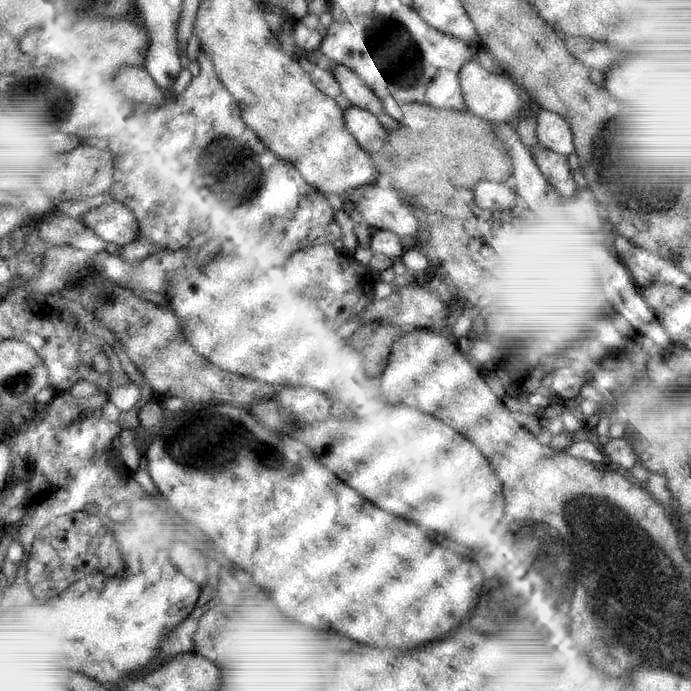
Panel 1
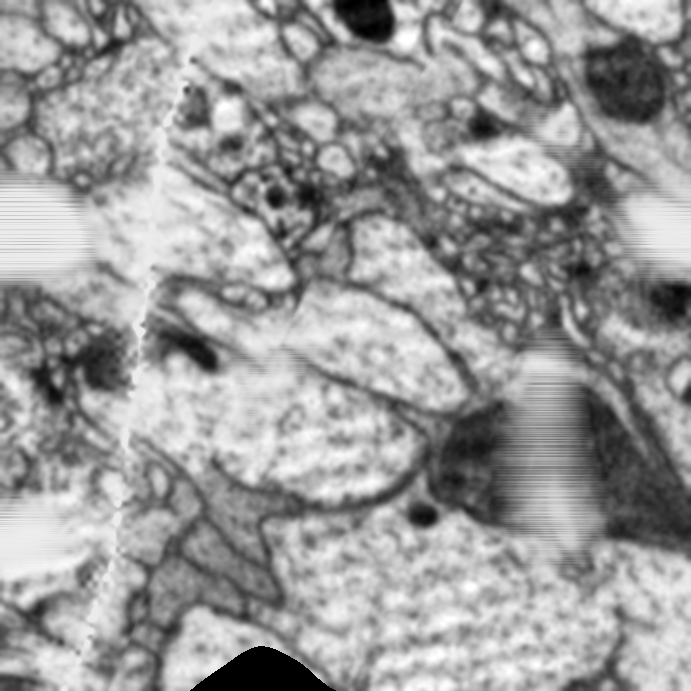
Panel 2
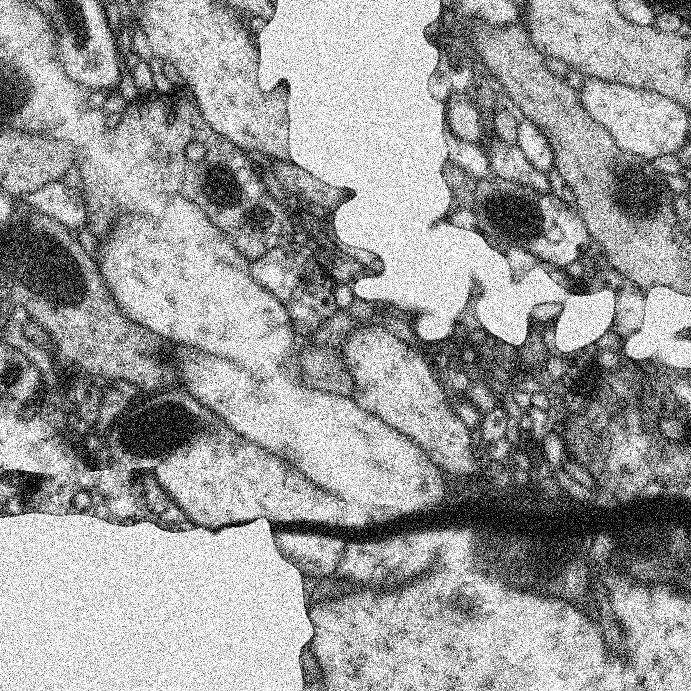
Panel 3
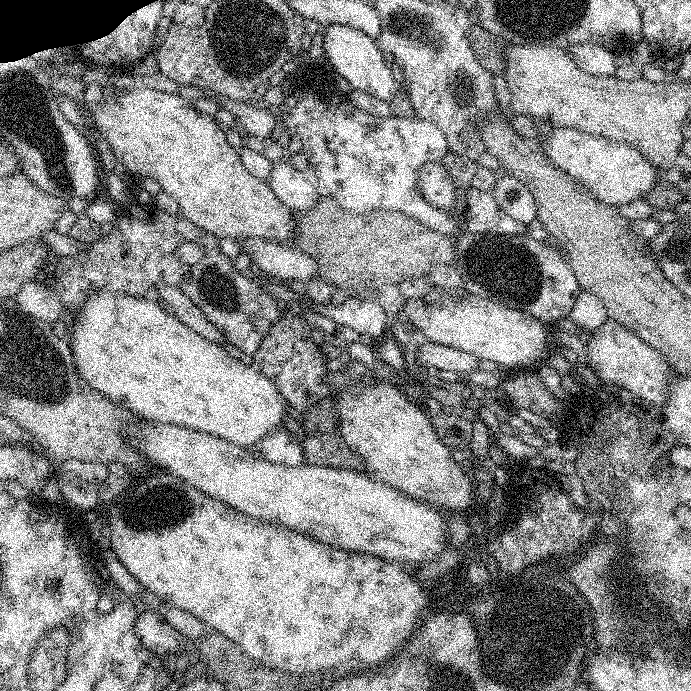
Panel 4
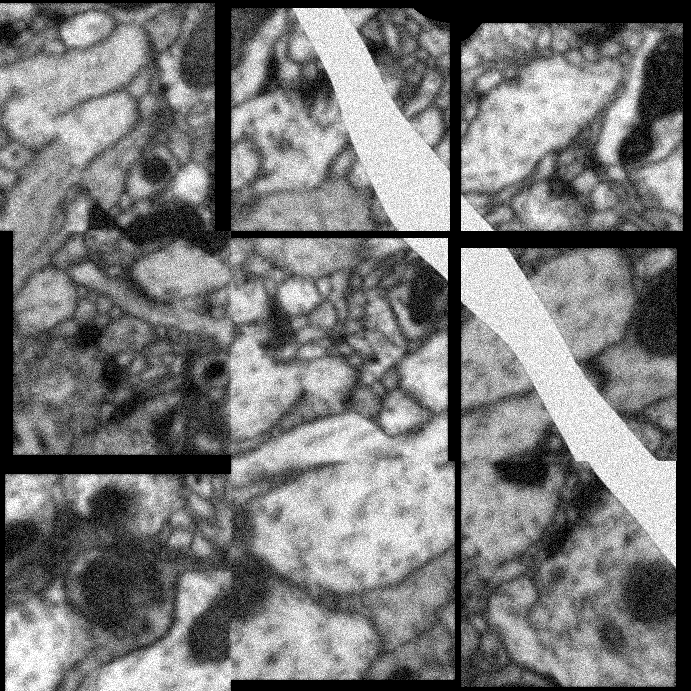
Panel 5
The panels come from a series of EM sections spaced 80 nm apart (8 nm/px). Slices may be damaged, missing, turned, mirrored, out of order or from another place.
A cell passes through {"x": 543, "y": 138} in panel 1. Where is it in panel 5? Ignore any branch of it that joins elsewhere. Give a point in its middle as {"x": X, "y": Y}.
{"x": 151, "y": 171}

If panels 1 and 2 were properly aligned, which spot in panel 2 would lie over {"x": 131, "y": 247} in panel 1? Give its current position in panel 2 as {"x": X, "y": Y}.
{"x": 55, "y": 178}

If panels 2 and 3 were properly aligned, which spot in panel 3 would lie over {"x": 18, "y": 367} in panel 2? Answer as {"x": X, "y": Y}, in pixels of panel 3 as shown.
{"x": 56, "y": 439}

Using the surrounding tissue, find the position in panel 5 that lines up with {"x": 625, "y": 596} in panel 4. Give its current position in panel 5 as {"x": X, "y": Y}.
{"x": 37, "y": 557}

